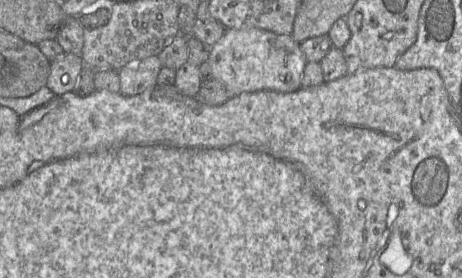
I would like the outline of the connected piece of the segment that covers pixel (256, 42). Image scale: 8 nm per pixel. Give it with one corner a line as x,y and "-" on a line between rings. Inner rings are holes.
255,27
226,29
210,48
208,59
213,79
221,82
230,97
246,92
271,90
294,92
302,88
306,57
291,35
278,35

